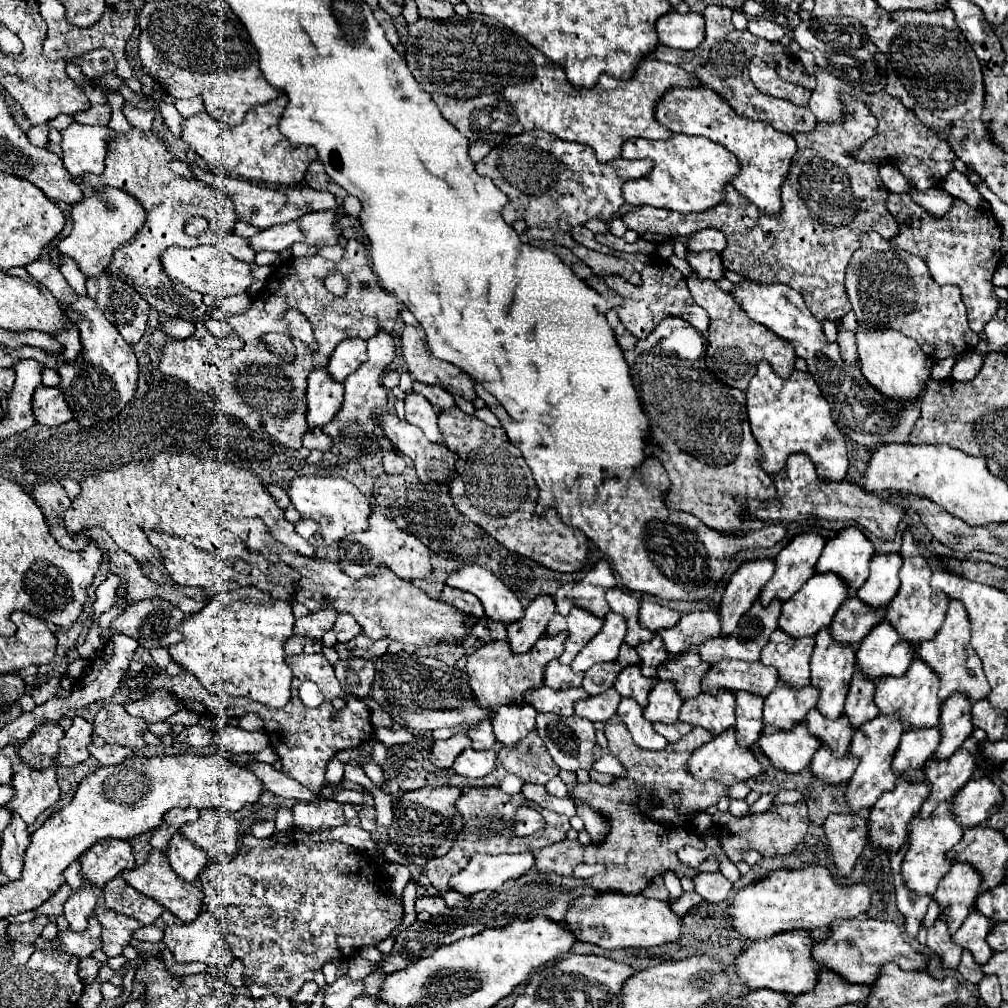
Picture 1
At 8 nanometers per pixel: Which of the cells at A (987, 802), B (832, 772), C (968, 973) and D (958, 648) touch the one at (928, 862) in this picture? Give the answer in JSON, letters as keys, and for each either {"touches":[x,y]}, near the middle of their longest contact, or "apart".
{"A":{"touches":[955,818]},"B":"apart","C":"apart","D":"apart"}

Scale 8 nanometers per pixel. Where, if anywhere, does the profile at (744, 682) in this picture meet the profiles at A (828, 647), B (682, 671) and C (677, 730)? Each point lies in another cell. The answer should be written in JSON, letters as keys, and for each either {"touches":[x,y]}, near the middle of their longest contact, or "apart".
{"A":"apart","B":{"touches":[704,677]},"C":"apart"}

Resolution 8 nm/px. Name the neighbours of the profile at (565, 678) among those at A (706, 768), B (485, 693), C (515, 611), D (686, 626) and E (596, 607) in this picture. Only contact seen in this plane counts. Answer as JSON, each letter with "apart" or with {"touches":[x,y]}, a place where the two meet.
{"A":"apart","B":{"touches":[544,669]},"C":"apart","D":"apart","E":"apart"}

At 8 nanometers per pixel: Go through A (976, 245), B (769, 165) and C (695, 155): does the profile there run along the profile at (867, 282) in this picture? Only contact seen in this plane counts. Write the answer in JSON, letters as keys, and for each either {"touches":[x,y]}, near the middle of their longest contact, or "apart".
{"A":{"touches":[938,284]},"B":"apart","C":"apart"}

